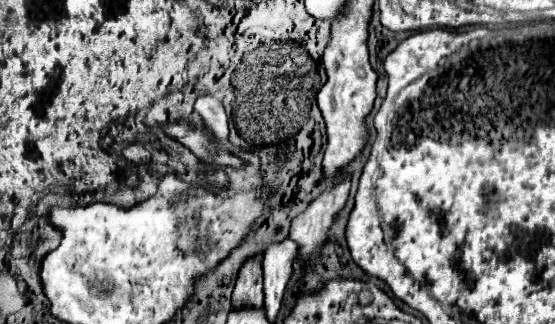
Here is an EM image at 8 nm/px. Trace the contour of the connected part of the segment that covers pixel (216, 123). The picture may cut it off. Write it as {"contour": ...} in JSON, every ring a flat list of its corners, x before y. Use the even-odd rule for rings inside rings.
{"contour":[[212,95,198,97,194,109,200,113,204,123,208,125,208,131,218,141,226,141,228,139,228,115,226,115,222,103,216,97,212,97]]}

